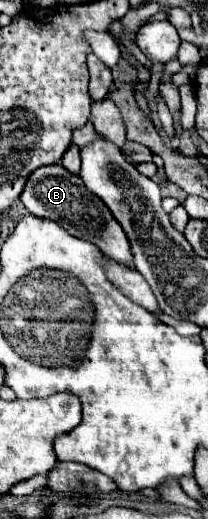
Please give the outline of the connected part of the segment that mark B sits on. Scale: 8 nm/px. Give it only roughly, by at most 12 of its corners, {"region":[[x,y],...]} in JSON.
{"region":[[40,166],[20,194],[60,224],[132,268],[130,242],[78,174]]}

